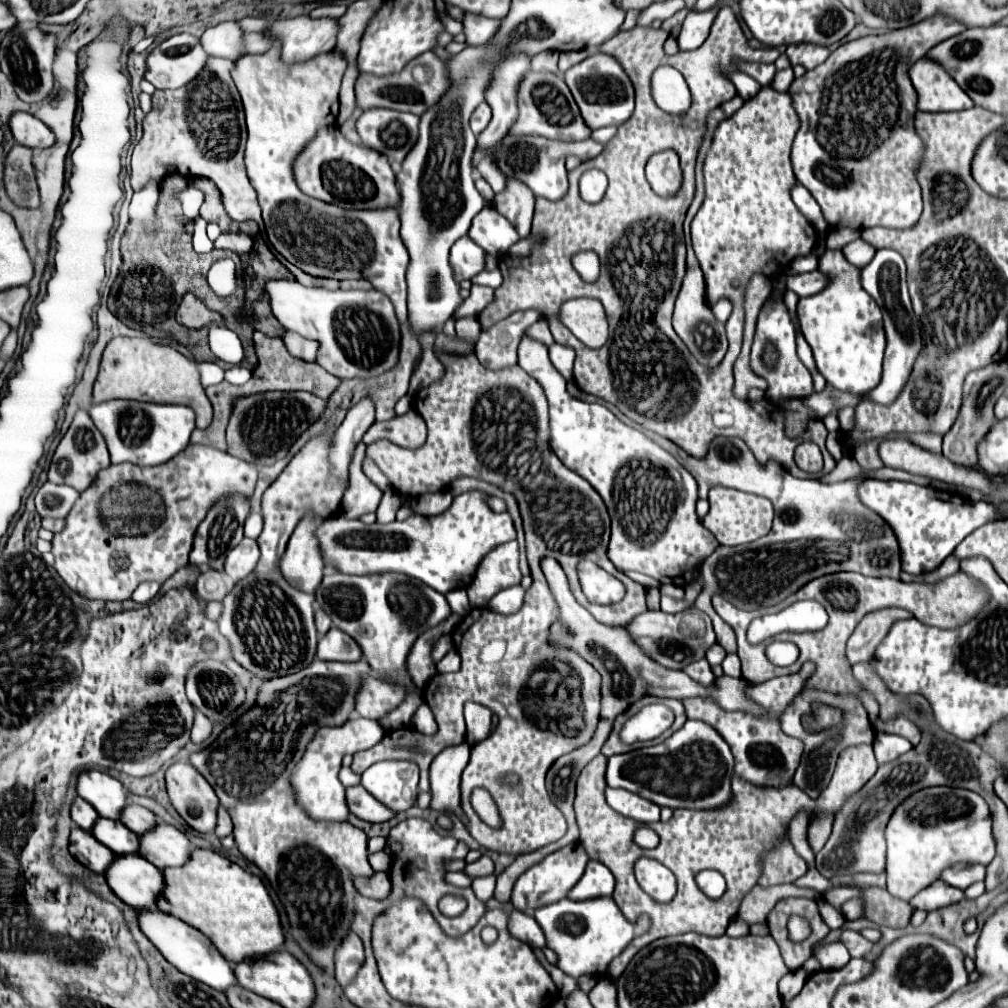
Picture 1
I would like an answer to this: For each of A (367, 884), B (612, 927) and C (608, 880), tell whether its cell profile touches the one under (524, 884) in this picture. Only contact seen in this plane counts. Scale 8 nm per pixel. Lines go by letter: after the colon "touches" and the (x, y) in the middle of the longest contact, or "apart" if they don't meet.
A: apart
B: touches (547, 904)
C: touches (578, 879)

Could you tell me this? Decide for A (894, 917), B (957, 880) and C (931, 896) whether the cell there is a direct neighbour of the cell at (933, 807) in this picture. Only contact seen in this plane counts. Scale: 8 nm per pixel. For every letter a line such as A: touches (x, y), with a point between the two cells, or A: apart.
A: touches (895, 896)
B: touches (961, 861)
C: touches (924, 888)

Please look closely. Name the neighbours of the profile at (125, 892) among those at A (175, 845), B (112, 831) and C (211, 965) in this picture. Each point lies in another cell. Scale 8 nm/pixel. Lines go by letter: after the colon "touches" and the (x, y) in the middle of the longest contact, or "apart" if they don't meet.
A: touches (149, 861)
B: touches (128, 854)
C: touches (148, 909)

